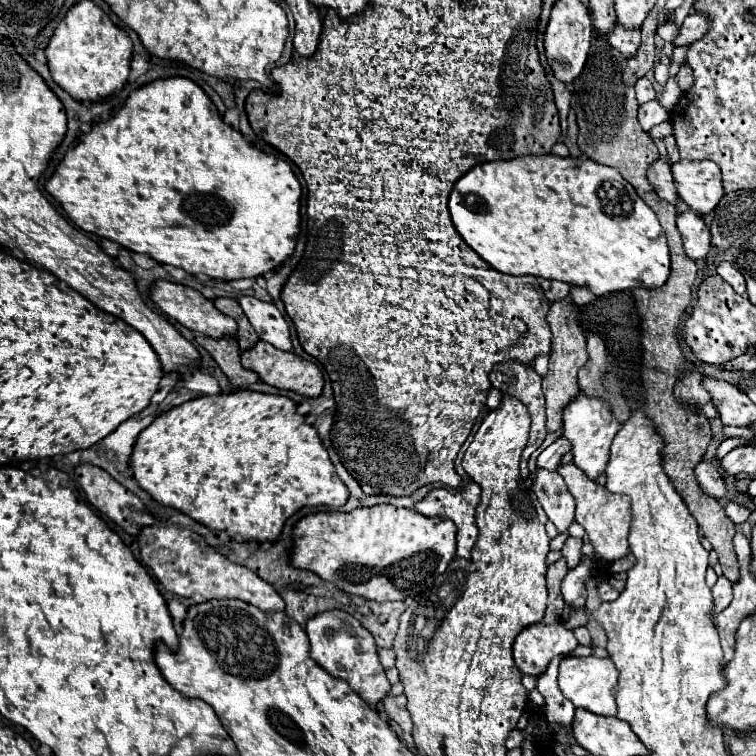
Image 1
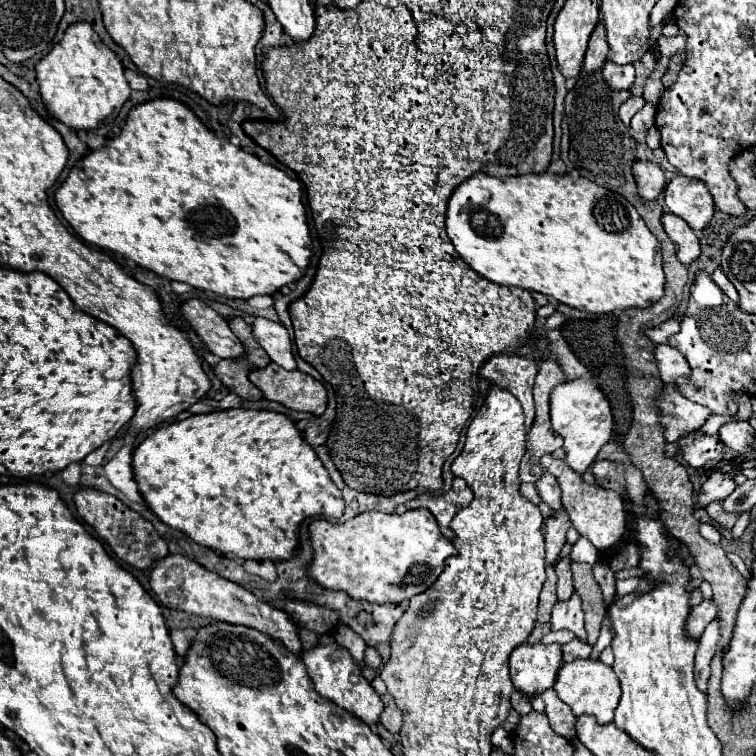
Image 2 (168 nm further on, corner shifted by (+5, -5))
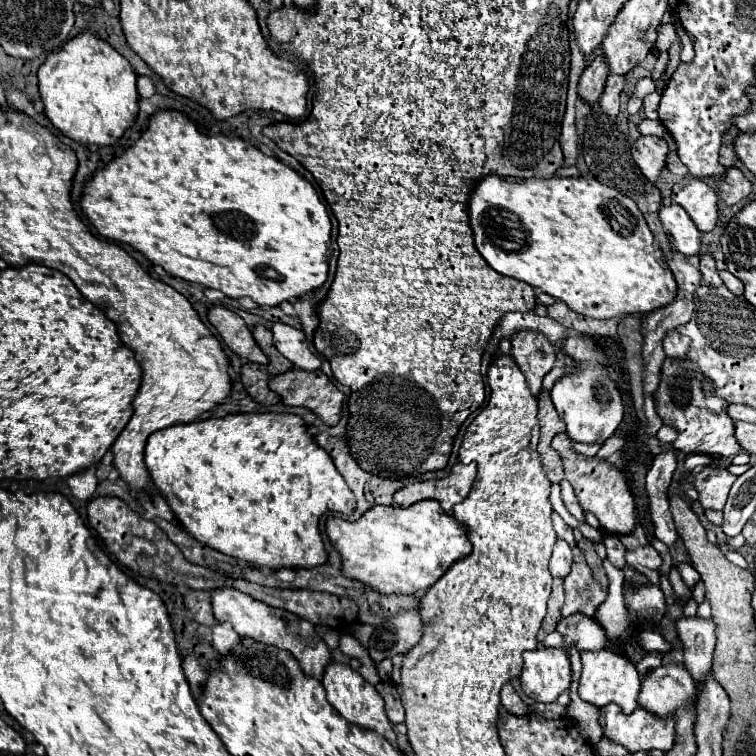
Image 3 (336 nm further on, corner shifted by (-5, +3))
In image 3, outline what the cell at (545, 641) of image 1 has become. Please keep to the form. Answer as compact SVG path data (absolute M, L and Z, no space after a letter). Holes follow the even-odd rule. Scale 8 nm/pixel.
M538 648L524 652L522 692L534 702L550 704L570 686L570 662L562 648Z

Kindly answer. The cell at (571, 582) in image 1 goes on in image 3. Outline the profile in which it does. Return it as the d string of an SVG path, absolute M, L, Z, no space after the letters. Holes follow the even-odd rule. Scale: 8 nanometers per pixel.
M570 616L560 620L556 630L564 636L564 650L574 646L578 652L584 652L602 650L606 646L606 632L594 618Z

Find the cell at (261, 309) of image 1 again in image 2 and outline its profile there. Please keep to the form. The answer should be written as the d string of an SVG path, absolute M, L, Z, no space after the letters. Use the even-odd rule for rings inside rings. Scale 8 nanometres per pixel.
M254 316L252 338L266 350L266 354L270 356L272 362L276 362L278 366L282 366L286 370L296 368L290 336L280 322L274 322L274 320L268 320L262 316Z

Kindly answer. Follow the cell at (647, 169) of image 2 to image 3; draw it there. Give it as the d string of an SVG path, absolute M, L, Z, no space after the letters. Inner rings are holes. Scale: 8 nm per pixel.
M640 136L632 148L632 158L638 164L638 168L642 170L642 174L656 182L656 178L660 176L662 168L664 168L664 160L668 154L668 144L662 138L656 136Z

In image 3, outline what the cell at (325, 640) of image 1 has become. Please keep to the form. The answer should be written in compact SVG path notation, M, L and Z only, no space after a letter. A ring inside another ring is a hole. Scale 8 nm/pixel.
M330 664L326 668L326 674L324 674L324 680L322 680L322 686L326 690L326 696L328 696L328 702L334 706L334 710L344 718L348 720L350 724L358 726L358 728L364 728L364 730L374 730L378 732L382 738L386 738L390 744L396 744L396 734L392 730L392 724L390 720L386 718L386 712L384 712L384 700L380 700L380 694L376 692L376 688L372 684L368 684L358 672L354 672L350 666L346 664Z

